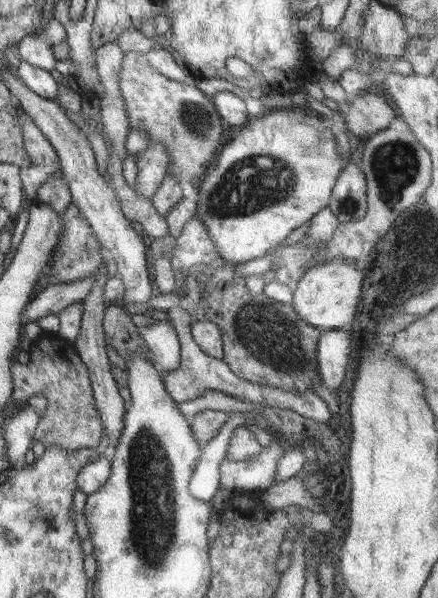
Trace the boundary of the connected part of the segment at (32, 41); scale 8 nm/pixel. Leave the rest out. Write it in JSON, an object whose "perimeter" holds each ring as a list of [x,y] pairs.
{"perimeter":[[[53,18],[47,20],[45,26],[39,26],[33,34],[21,38],[17,49],[19,49],[19,55],[23,61],[51,72],[51,70],[56,69],[58,61],[53,54],[53,47],[66,39],[67,32],[63,28],[63,24]]]}

